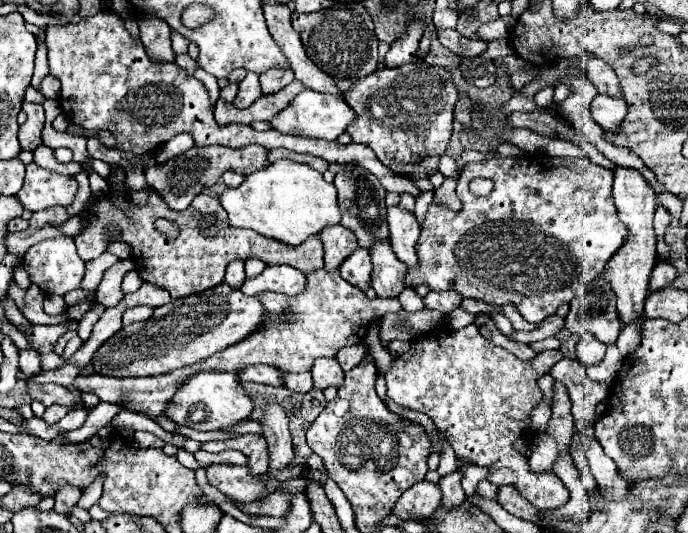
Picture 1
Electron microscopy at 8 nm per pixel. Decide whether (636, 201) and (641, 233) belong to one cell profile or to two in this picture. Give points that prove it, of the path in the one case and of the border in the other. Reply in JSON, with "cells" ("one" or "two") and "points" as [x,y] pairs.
{"cells":"one","points":[[636,218]]}

